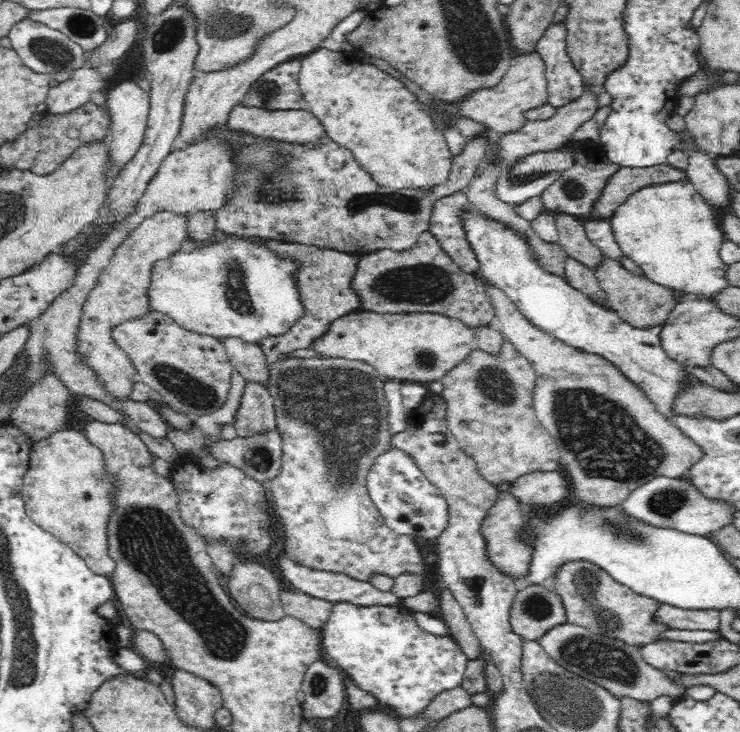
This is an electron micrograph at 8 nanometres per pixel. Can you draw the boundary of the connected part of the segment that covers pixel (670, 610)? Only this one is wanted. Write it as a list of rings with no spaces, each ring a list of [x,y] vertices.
[[[662,603],[660,619],[672,628],[680,630],[710,630],[718,632],[722,622],[722,609],[712,607],[705,609],[687,609]]]

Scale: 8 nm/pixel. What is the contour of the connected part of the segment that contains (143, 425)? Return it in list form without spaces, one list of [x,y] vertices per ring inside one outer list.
[[[132,400],[130,403],[124,404],[123,408],[126,408],[128,415],[136,421],[140,429],[154,440],[164,440],[173,429],[173,426],[168,423],[168,419],[158,411],[158,408],[148,403]]]

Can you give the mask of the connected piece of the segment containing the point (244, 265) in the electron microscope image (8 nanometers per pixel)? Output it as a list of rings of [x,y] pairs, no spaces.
[[[228,235],[213,238],[209,243],[187,247],[154,264],[150,282],[151,307],[153,311],[175,320],[176,324],[188,329],[188,332],[211,336],[219,341],[239,338],[260,347],[266,340],[288,334],[306,318],[303,285],[299,278],[300,272],[304,270],[303,260],[277,252],[263,237]]]

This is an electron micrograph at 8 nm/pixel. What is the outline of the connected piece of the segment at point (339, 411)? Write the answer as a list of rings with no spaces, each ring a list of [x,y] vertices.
[[[320,358],[279,360],[272,367],[270,375],[272,375],[272,380],[270,380],[270,388],[268,391],[275,398],[276,420],[277,426],[282,429],[284,454],[282,456],[280,476],[276,476],[274,480],[268,483],[267,495],[271,501],[274,513],[280,518],[282,525],[286,527],[288,549],[290,549],[288,553],[294,553],[293,560],[298,561],[298,563],[304,563],[304,565],[308,565],[308,567],[344,572],[344,574],[363,581],[367,581],[369,577],[367,574],[370,571],[378,571],[392,577],[397,577],[404,571],[412,571],[422,575],[422,578],[424,578],[426,565],[412,537],[398,534],[384,524],[379,512],[373,507],[372,501],[369,500],[365,484],[368,467],[372,464],[374,458],[380,453],[386,452],[388,447],[392,445],[392,435],[390,434],[388,424],[388,401],[383,392],[384,378],[378,375],[378,372],[372,366],[359,361]]]

